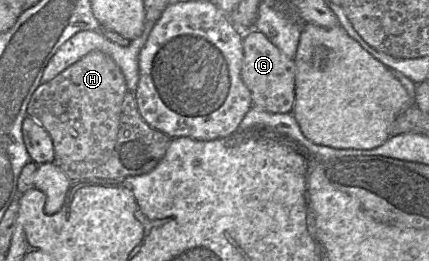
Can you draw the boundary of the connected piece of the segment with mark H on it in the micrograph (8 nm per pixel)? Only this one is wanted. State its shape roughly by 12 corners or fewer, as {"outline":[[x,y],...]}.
{"outline":[[95,50],[33,93],[55,161],[106,159],[128,92]]}

